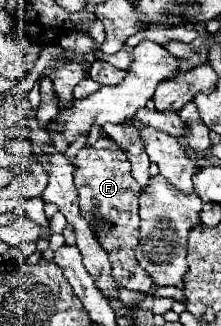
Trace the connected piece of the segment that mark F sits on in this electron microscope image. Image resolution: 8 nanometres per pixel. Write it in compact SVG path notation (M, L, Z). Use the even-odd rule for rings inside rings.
M99 139L91 147L83 147L77 153L75 187L79 191L79 209L95 233L99 245L109 253L113 263L113 279L117 285L149 293L153 287L151 275L139 265L135 249L139 245L139 195L141 187L131 175L131 163L127 155L111 145L107 139Z

